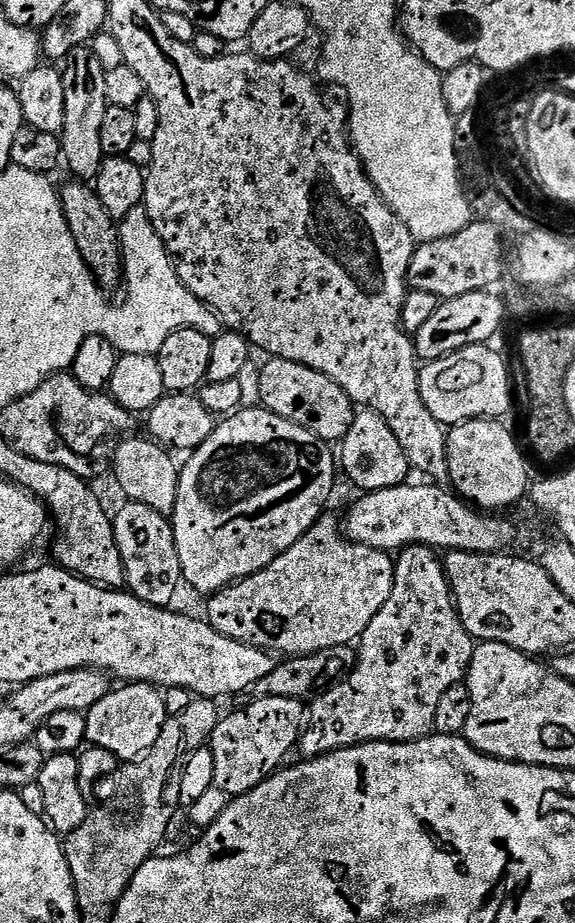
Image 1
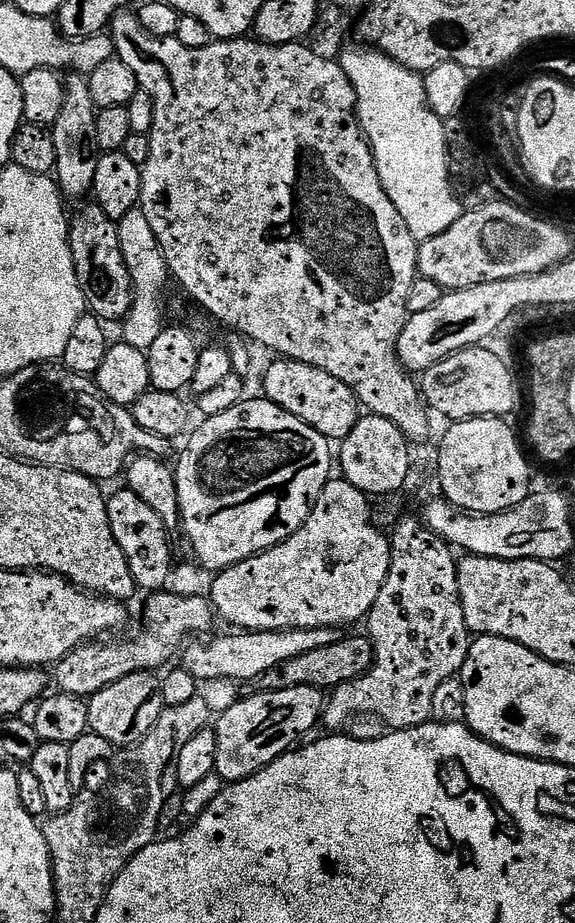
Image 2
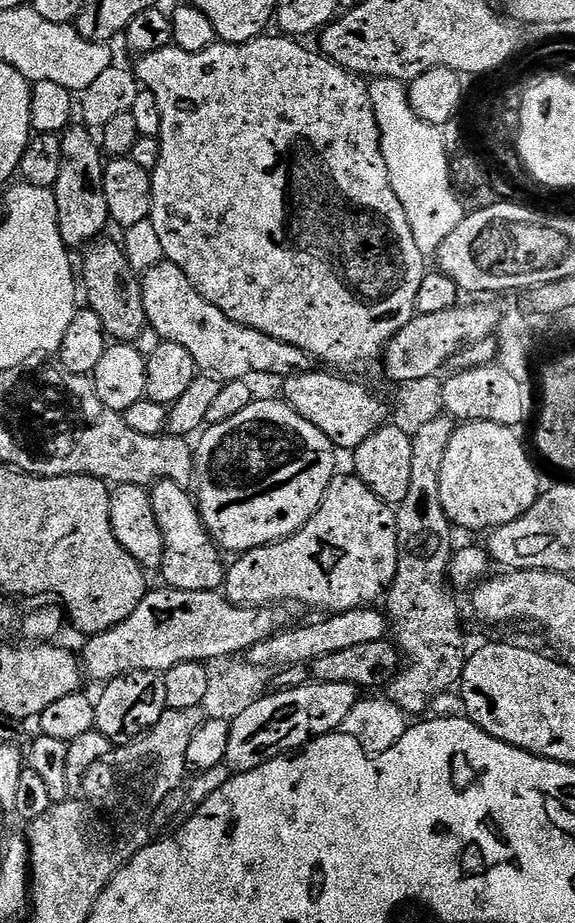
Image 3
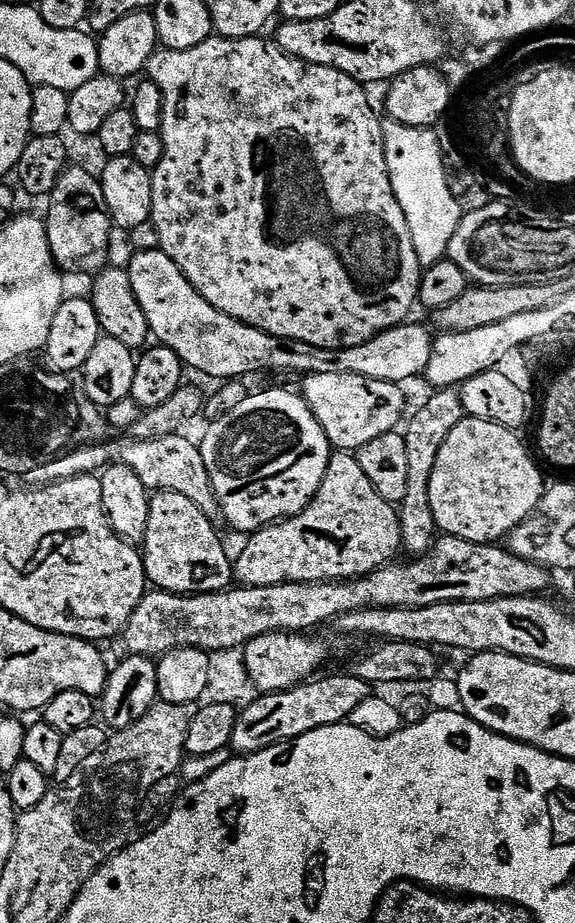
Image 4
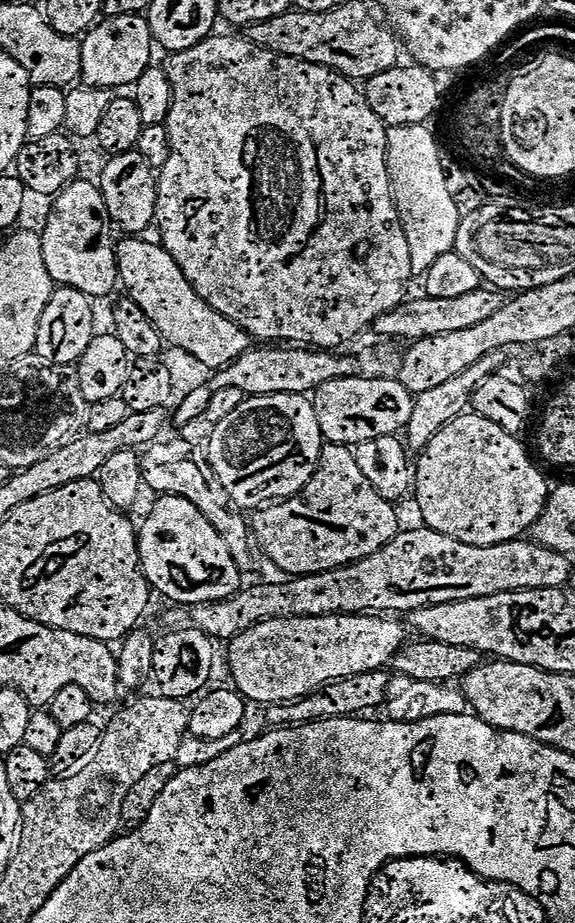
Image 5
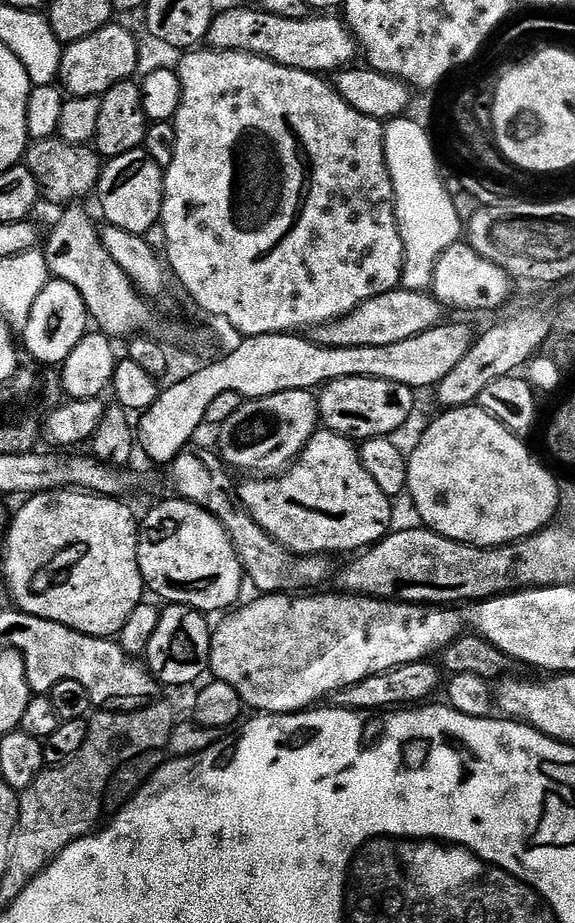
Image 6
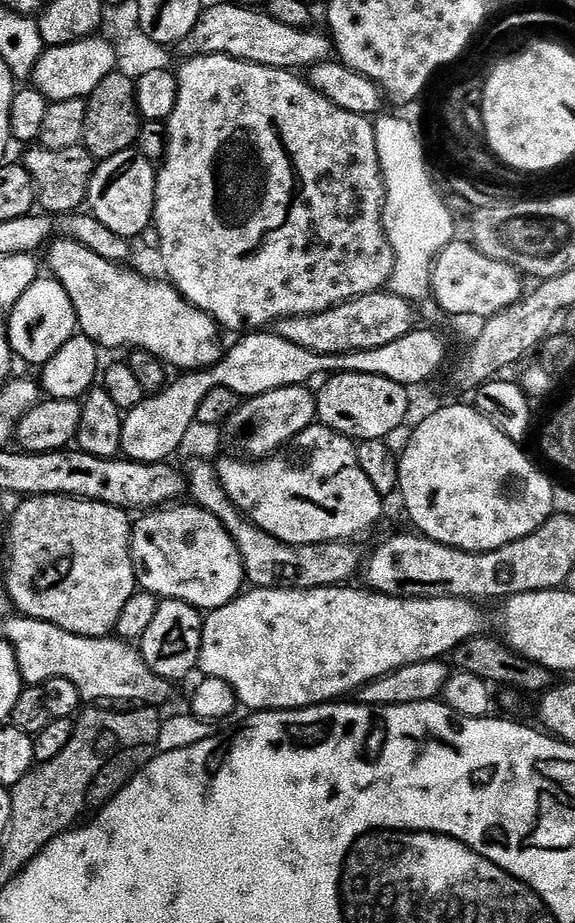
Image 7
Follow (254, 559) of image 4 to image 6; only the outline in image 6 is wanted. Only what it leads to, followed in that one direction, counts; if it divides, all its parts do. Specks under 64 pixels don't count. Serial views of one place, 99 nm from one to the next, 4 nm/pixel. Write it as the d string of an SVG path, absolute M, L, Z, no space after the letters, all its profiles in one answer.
M327 430L316 431L303 452L300 453L298 459L287 471L277 475L275 478L252 479L256 480L248 480L244 485L239 485L238 488L240 503L244 511L250 513L258 522L258 526L262 526L262 530L266 530L271 534L282 547L288 548L300 556L319 556L321 554L333 554L332 552L352 552L351 554L356 554L383 540L385 536L389 535L390 529L393 527L393 525L391 526L393 501L382 490L378 490L378 482L374 482L374 478L370 478L370 474L366 474L366 466L362 466L360 461L359 447L349 440L348 437L339 436L337 432L329 432Z

